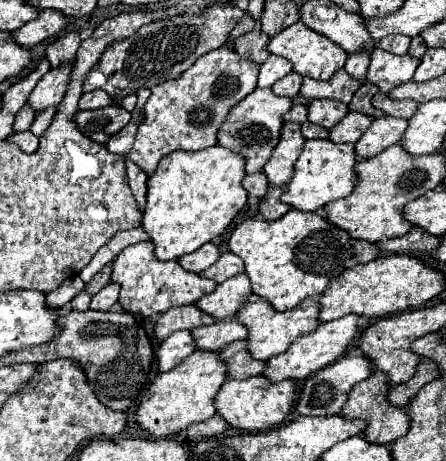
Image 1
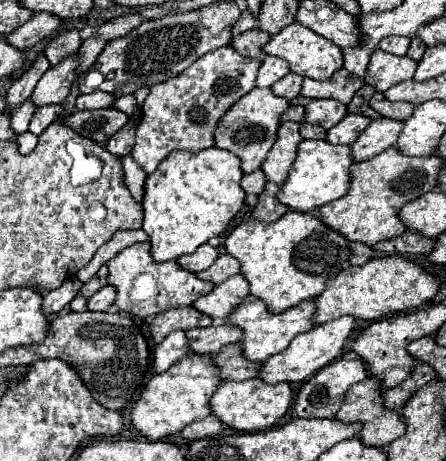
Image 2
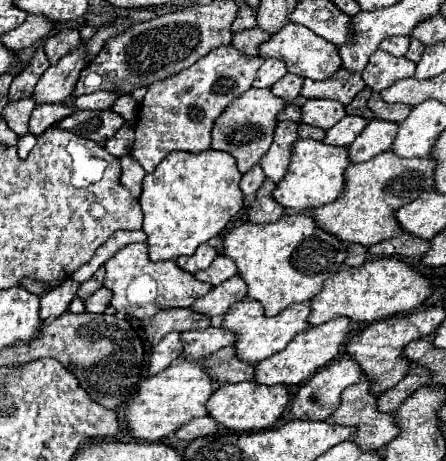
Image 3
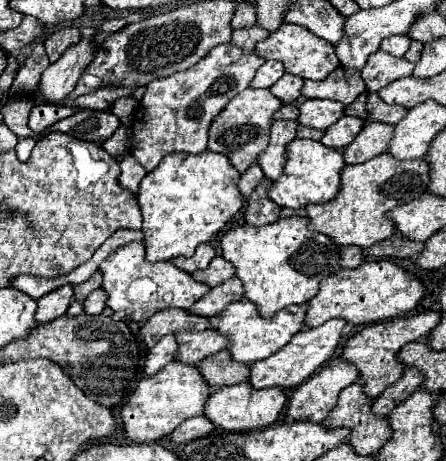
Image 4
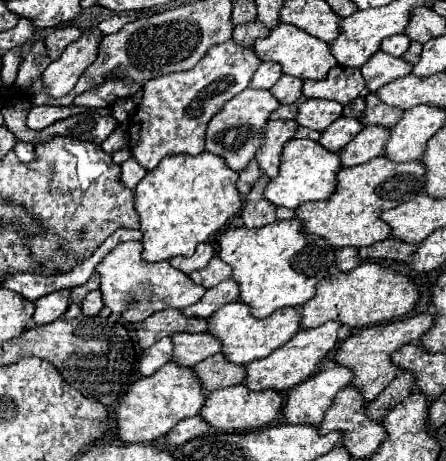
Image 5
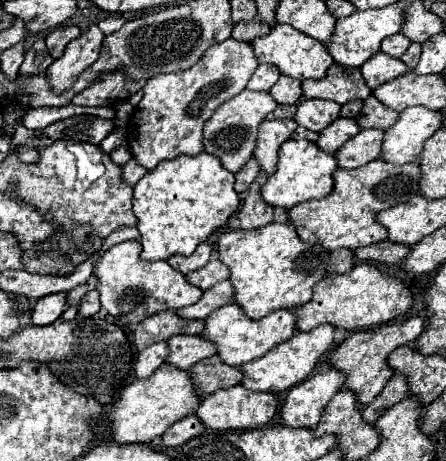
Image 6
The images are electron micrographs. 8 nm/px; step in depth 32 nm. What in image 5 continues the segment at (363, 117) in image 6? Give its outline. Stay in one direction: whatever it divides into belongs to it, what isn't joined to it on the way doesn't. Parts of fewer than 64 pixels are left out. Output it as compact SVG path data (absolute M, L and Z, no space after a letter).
M368 94L366 96L366 110L364 110L364 118L360 118L360 122L364 126L368 124L380 124L380 126L390 126L396 124L402 118L404 110L394 108L384 104L376 94Z

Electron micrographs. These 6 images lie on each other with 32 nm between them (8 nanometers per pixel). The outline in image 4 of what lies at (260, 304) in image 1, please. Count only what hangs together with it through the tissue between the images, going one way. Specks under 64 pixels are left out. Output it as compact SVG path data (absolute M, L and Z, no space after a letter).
M240 300L240 302L232 302L218 316L216 330L220 330L224 336L230 338L228 350L232 352L232 358L238 362L244 362L244 364L252 364L256 360L264 360L264 358L272 356L274 352L284 348L292 340L294 334L298 334L300 330L306 328L304 316L306 316L308 304L292 304L292 306L276 312L276 316L272 316L272 318L264 318L256 310L258 310L256 304L252 304L248 300Z

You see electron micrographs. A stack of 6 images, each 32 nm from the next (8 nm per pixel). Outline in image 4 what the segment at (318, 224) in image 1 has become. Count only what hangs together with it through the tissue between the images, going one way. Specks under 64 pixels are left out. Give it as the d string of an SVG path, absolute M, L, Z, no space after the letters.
M290 216L266 226L236 226L222 236L222 256L236 266L236 276L244 282L244 298L258 304L266 318L290 304L308 302L318 294L320 282L342 268L342 246L310 230L308 222L306 216Z

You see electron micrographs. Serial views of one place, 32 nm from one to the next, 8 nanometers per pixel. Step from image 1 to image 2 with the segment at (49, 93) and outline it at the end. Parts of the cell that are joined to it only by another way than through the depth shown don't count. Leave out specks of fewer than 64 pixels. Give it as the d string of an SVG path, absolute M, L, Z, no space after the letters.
M76 56L62 60L58 66L52 66L36 84L30 102L36 108L60 104L68 96L68 88L72 86L72 76L76 72Z

